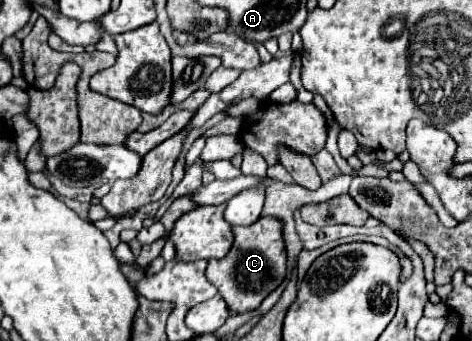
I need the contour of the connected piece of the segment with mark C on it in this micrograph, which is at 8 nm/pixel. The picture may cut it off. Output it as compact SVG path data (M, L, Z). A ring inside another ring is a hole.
M261 217L253 225L233 227L233 247L223 259L213 259L207 265L207 279L217 287L231 313L253 311L261 301L285 279L285 245L281 223L275 217Z

